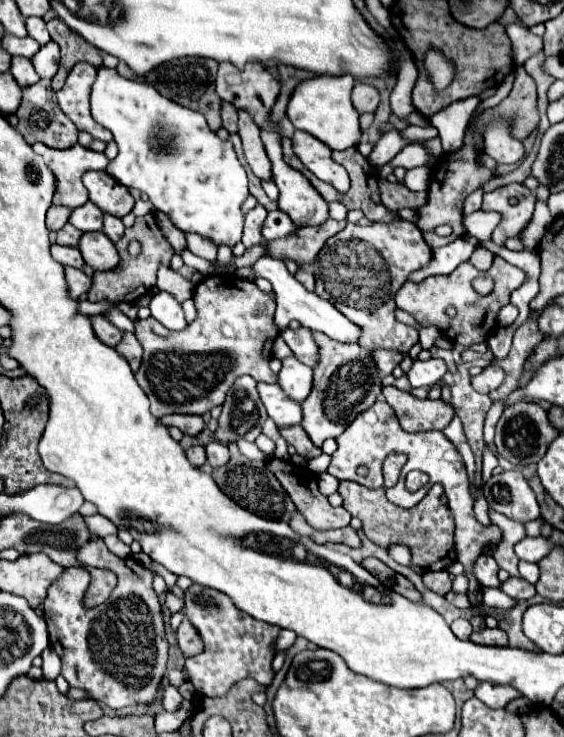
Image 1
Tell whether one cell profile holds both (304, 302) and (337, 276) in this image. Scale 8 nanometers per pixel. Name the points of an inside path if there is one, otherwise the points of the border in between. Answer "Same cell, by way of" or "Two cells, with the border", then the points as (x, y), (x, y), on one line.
Two cells, with the border (315, 292), (319, 297), (331, 301), (345, 317), (348, 317), (355, 325), (360, 325), (361, 329), (364, 329), (358, 344)

